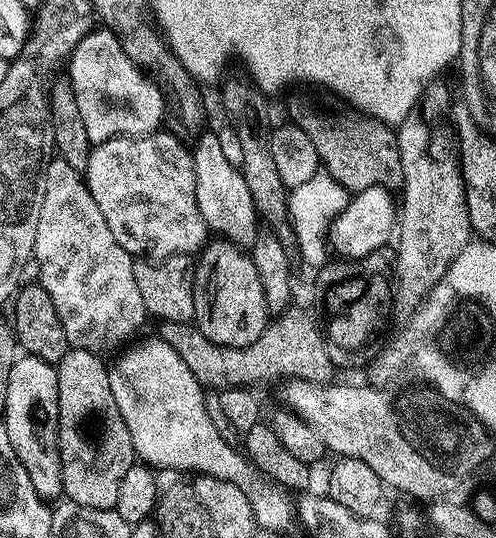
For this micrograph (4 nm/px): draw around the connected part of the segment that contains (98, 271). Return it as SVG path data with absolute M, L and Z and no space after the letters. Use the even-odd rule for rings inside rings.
M54 156L45 163L44 182L45 178L46 187L41 187L40 190L34 245L34 258L40 272L39 285L52 297L67 343L73 349L105 354L104 352L120 345L123 347L126 344L124 342L130 339L148 318L140 288L136 283L135 259L124 248L120 248L120 244L116 244L108 228L108 220L104 220L96 200L92 200L92 192L86 187L83 171L72 168L72 164Z

